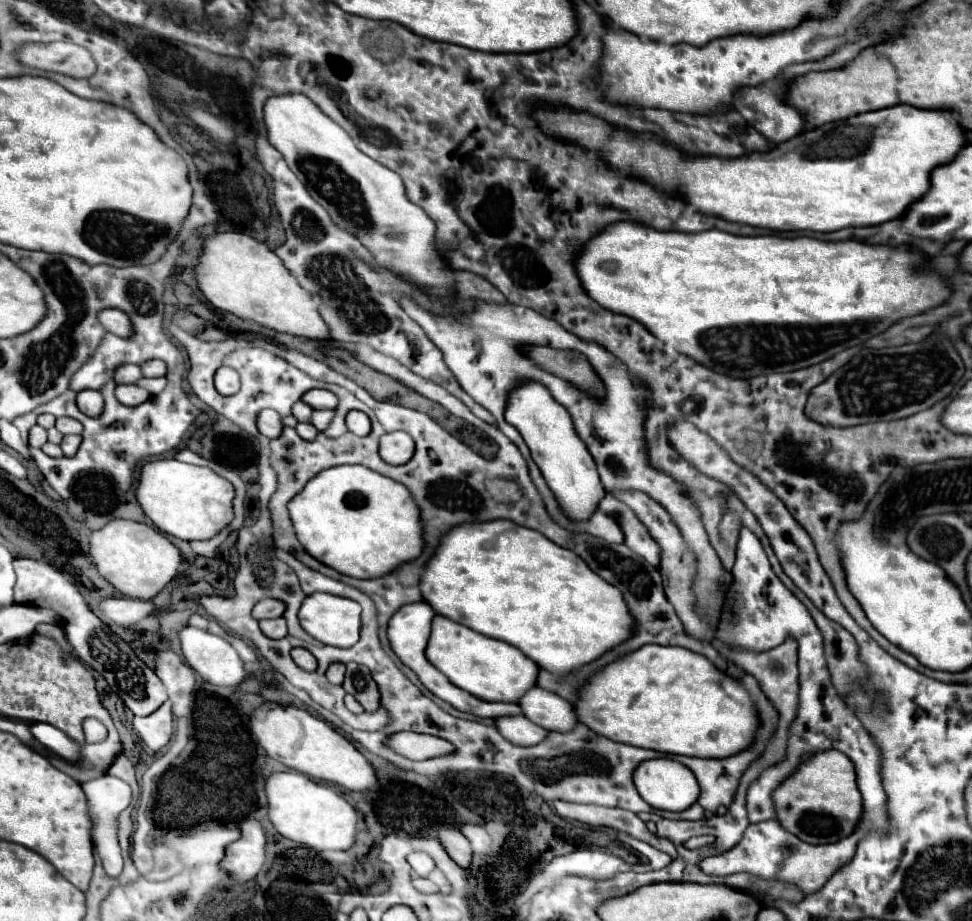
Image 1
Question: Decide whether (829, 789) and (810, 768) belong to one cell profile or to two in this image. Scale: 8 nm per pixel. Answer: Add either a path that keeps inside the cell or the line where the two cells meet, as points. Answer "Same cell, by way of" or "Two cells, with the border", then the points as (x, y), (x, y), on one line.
Same cell, by way of (829, 784)

